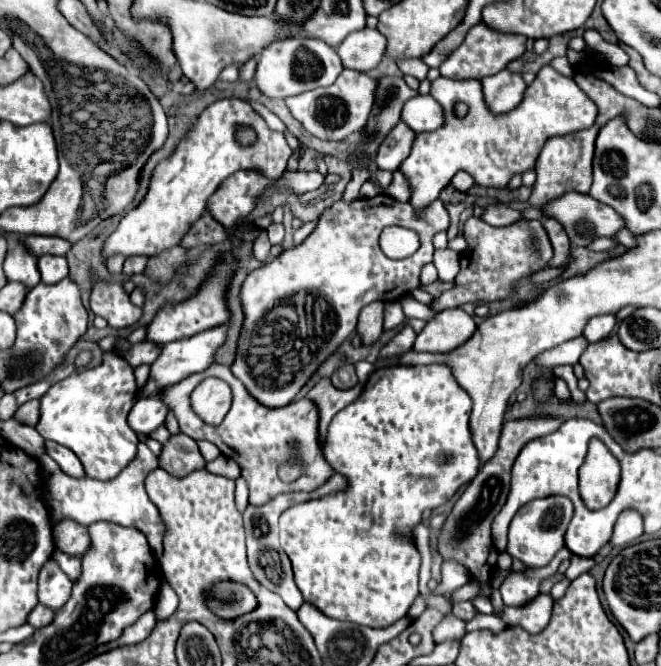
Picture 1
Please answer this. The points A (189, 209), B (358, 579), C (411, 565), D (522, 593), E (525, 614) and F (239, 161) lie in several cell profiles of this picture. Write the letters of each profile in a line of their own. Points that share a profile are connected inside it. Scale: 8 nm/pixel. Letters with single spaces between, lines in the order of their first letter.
A F
B C
D
E

